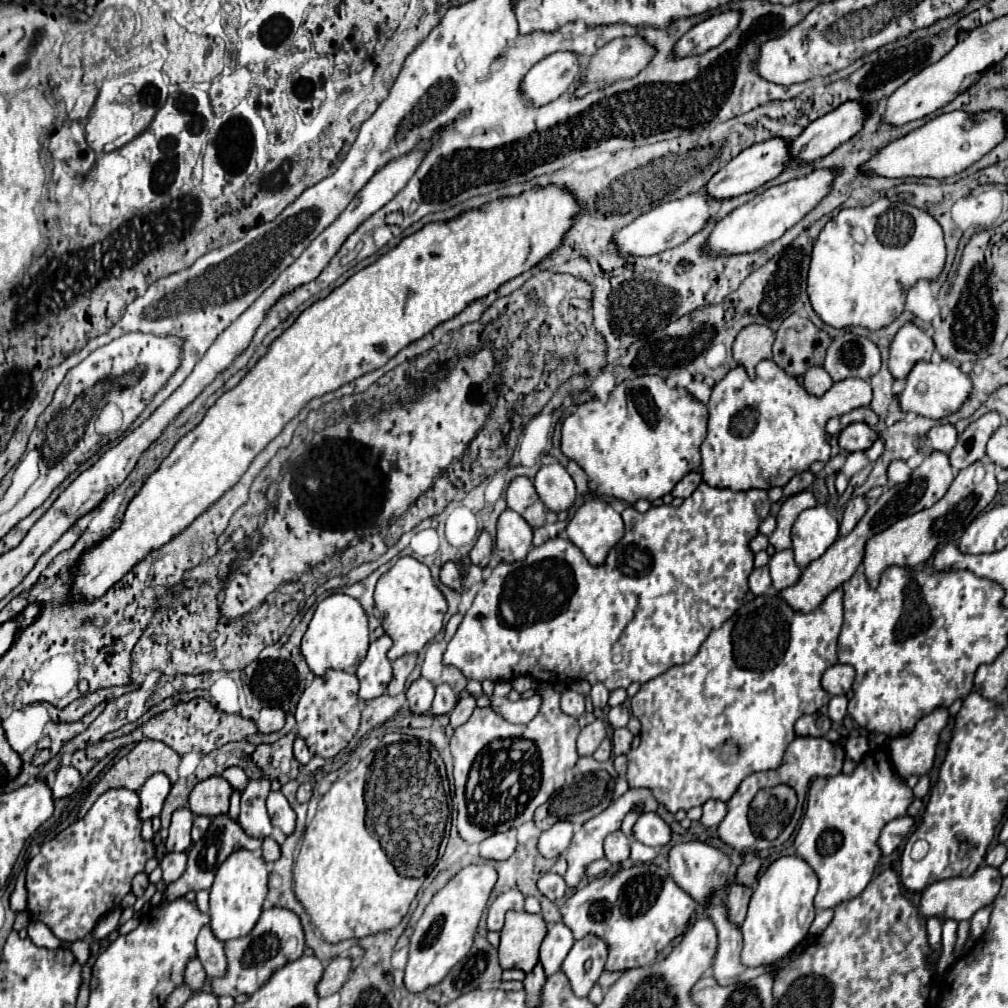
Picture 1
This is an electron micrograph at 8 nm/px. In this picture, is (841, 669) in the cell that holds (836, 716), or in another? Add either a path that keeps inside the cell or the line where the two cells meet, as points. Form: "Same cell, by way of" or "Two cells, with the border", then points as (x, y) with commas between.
Two cells, with the border (832, 697), (841, 694), (846, 695)

